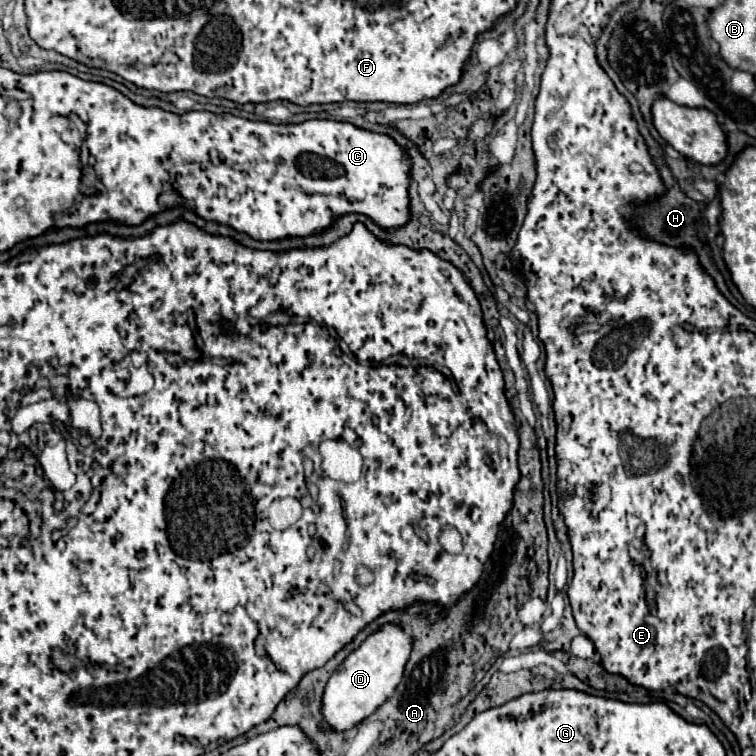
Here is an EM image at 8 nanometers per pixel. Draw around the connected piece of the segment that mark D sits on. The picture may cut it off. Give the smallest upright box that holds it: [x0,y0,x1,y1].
[323,624,415,730]

